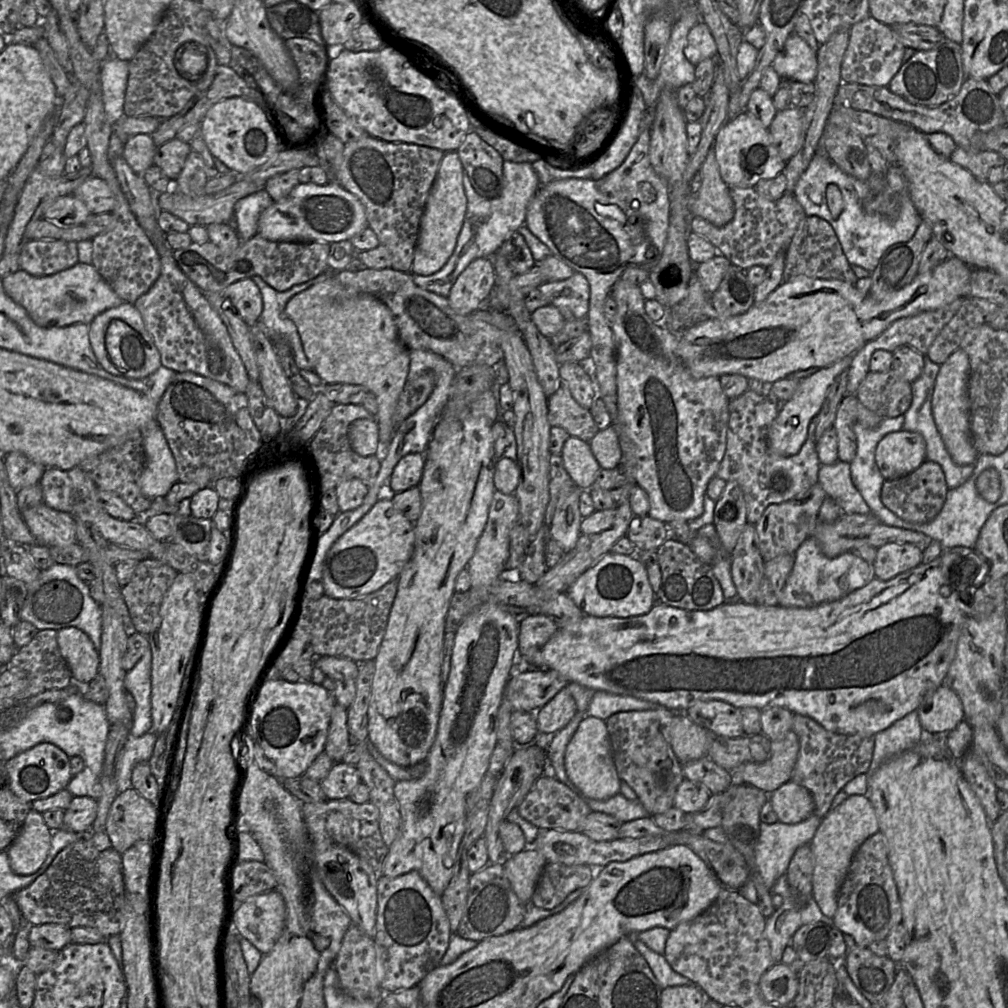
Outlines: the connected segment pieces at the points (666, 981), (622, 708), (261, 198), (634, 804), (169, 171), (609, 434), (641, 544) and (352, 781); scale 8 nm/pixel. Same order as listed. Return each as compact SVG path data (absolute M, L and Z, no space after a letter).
M632 937L632 941L647 961L662 990L670 986L695 985L688 978L675 972L664 955L654 952L636 937Z
M596 691L584 712L587 716L608 719L618 712L641 711L664 708L650 701L632 696L618 695L605 691Z
M265 188L235 203L234 228L240 243L251 239L257 234L260 214L273 203Z
M618 793L605 800L586 800L592 812L602 812L615 817L620 822L629 822L648 816L638 799L629 800Z
M176 138L171 139L157 147L153 165L161 168L170 179L175 180L191 151L192 149L188 142Z
M612 426L599 430L588 444L601 469L612 470L619 467L622 452Z
M648 515L633 517L626 537L634 544L637 552L657 550L667 539L670 532L668 525Z
M344 762L334 763L329 774L320 781L320 786L327 799L348 798L353 789L361 782L355 765Z

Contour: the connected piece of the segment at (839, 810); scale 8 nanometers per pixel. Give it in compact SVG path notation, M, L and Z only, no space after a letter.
M848 795L837 808L831 809L822 818L810 846L814 854L812 897L825 916L834 917L839 891L852 858L859 846L877 831L879 823L875 809L866 795Z

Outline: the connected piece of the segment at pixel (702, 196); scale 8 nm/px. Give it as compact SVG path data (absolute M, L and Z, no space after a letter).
M714 145L707 153L700 174L702 184L690 204L690 215L701 217L716 227L725 226L734 218L735 207L730 187L721 177Z

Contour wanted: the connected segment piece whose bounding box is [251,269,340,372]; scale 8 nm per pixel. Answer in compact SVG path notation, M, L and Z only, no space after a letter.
M326 269L317 277L295 285L283 292L273 289L259 276L251 277L251 280L258 286L263 299L262 313L255 324L273 343L286 342L291 347L295 363L300 370L311 370L314 372L303 351L297 328L285 314L285 306L292 297L313 285L325 281L336 272L340 271Z

